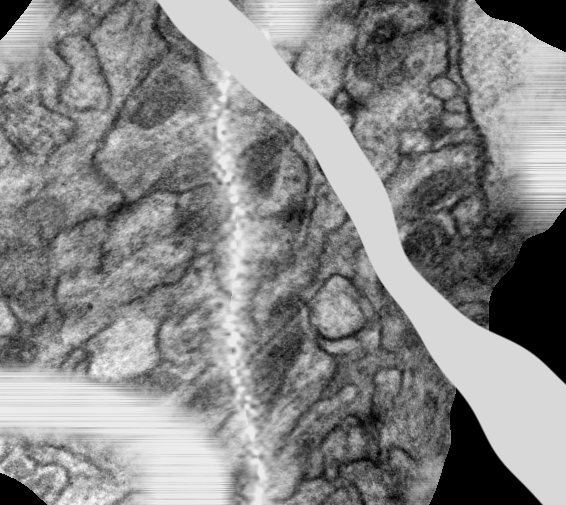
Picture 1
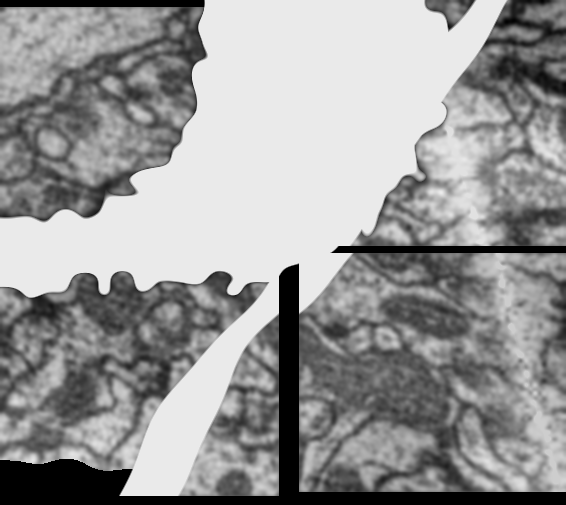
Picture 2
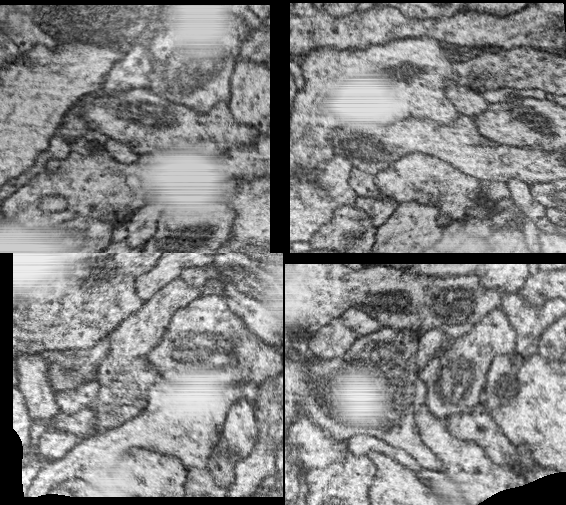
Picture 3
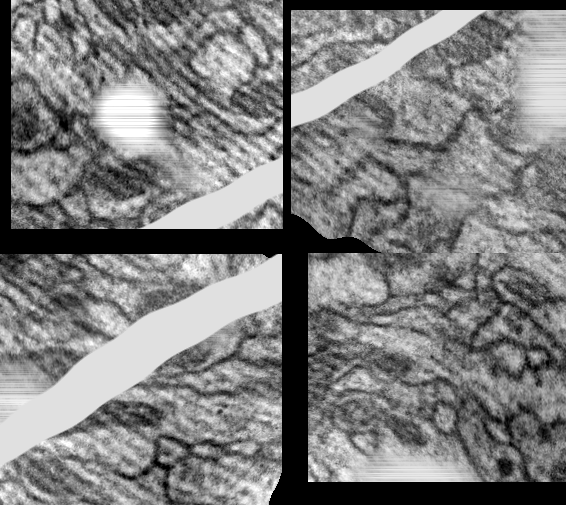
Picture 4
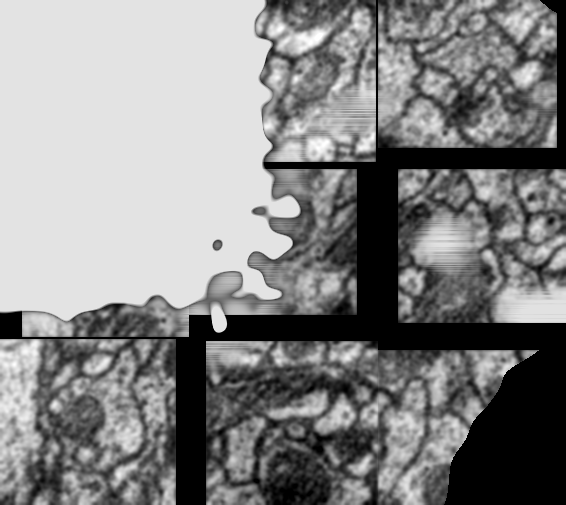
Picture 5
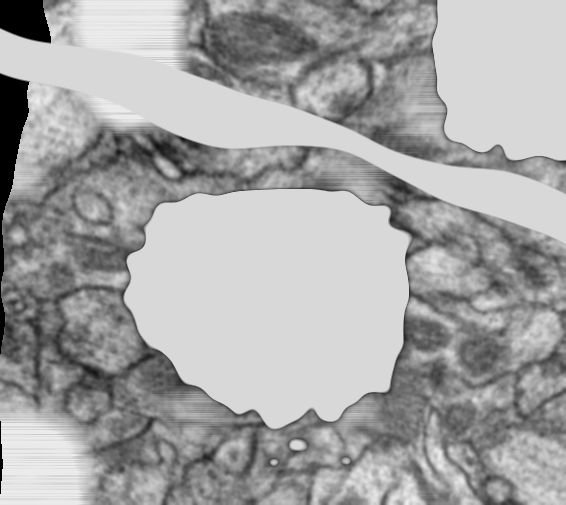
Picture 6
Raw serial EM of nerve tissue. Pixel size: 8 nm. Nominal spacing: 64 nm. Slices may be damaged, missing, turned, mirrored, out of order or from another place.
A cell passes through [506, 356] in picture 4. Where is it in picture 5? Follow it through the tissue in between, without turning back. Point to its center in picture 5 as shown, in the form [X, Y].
[434, 82]

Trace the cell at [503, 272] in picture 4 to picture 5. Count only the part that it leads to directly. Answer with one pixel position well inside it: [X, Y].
[414, 14]

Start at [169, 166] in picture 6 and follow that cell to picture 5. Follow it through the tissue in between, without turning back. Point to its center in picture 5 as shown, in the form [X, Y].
[100, 363]

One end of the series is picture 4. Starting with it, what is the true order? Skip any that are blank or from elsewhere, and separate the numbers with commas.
4, 1, 3, 6, 2, 5

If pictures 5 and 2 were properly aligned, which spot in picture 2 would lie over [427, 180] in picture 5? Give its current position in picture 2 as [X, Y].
[487, 314]

